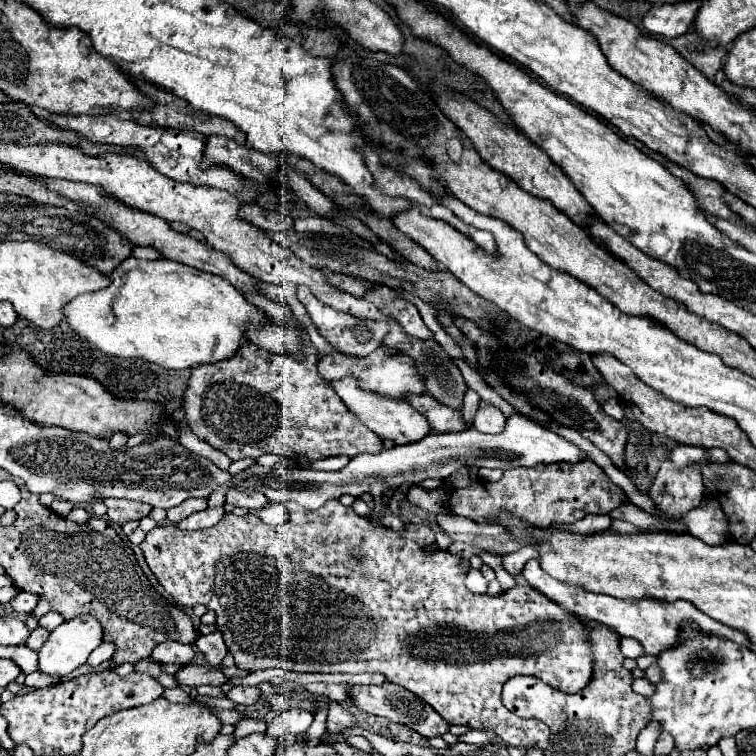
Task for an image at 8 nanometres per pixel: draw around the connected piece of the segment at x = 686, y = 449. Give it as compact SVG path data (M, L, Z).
M677 446L675 450L671 450L669 454L669 460L675 464L675 466L691 466L691 464L699 464L699 466L705 466L709 460L705 456L705 452L701 448L695 448L695 446Z

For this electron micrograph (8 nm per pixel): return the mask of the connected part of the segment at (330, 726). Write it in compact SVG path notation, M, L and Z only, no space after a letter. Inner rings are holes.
M329 702L329 718L327 718L327 730L329 732L343 732L345 728L353 726L353 716L341 708L337 702Z

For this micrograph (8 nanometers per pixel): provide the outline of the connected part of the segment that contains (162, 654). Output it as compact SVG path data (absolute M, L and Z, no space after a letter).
M165 642L155 646L151 658L159 664L189 664L193 658L193 648L181 642Z

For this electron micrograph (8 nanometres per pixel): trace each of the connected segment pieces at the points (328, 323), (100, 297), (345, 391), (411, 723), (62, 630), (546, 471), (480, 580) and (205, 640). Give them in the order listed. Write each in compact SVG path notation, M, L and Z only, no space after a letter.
M299 286L297 288L297 298L299 302L307 308L307 312L311 314L319 334L339 352L345 352L345 354L355 354L355 356L367 356L371 354L373 350L377 350L381 346L381 340L385 338L387 334L387 324L385 322L377 322L377 320L367 320L367 318L357 318L357 316L351 316L351 314L345 314L345 312L337 312L329 306L325 306L321 300L317 300L311 290L307 286Z
M131 256L125 262L121 262L109 274L109 278L113 280L109 288L97 290L93 294L77 296L73 302L69 302L69 306L65 306L67 322L71 324L71 328L83 340L87 340L89 344L93 344L95 348L99 348L109 356L143 358L167 370L195 368L199 364L213 364L231 358L235 350L239 350L247 340L245 326L249 324L261 326L261 322L271 320L259 308L249 304L243 298L243 294L223 278L205 274L201 270L189 268L181 262L173 262L167 258L151 262L151 260L137 260Z
M343 378L337 382L329 382L333 386L333 390L339 394L339 398L345 402L345 406L367 426L371 428L379 438L389 438L395 444L409 444L409 442L417 442L421 438L425 438L425 434L431 434L431 426L427 422L427 418L419 412L413 410L413 406L409 406L407 402L401 400L389 400L383 398L379 394L371 394L359 388L355 378Z
M383 682L381 686L353 686L349 690L349 700L363 712L367 714L375 714L375 716L383 716L391 722L399 722L405 724L409 728L413 728L415 732L419 732L425 738L433 738L433 736L443 736L449 730L449 724L427 704L421 702L421 698L409 694L409 690L391 684L391 682Z
M81 614L73 620L65 620L61 626L57 626L51 632L47 642L41 646L41 650L39 650L39 672L63 678L69 672L73 672L75 668L79 668L81 664L85 664L89 654L101 642L103 642L103 630L101 630L101 624L97 622L97 618L93 618L89 614Z
M581 460L581 462L557 462L557 464L537 464L531 468L513 468L503 472L503 478L497 482L475 482L469 488L459 488L453 490L449 498L449 508L451 512L465 516L475 522L485 522L487 516L499 514L499 512L511 512L527 522L533 522L538 528L548 528L553 522L577 522L585 518L587 514L609 514L611 510L619 508L625 502L625 492L615 486L609 476L591 460Z
M469 570L469 574L467 574L467 588L473 594L485 594L487 592L487 580L483 578L483 574L479 570Z
M215 630L215 632L207 634L207 636L199 636L195 644L197 644L199 650L205 654L205 658L207 658L207 662L209 662L211 666L215 666L215 668L221 666L221 660L223 660L223 656L227 654L227 646L225 646L223 636L221 636L219 630Z

